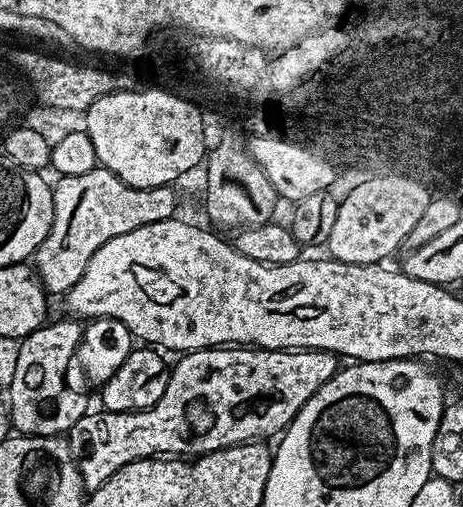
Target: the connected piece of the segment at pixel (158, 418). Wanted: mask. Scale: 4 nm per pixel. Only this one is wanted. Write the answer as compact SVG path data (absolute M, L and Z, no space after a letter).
M217 347L214 349L194 349L185 352L181 357L184 358L177 365L173 364L171 366L168 382L166 383L166 391L162 391L162 399L158 399L158 403L154 403L154 407L139 409L133 413L109 413L107 411L95 413L95 411L89 411L84 414L82 419L78 419L78 423L74 423L74 427L70 427L66 440L71 445L72 452L76 455L76 465L80 468L85 490L91 491L102 487L102 483L106 483L106 479L110 479L110 475L114 475L114 471L122 471L122 467L126 467L126 463L134 463L138 459L159 457L161 455L187 455L189 458L195 459L204 453L213 453L226 447L247 445L259 442L261 439L268 439L264 437L274 436L273 438L275 438L277 435L283 434L290 422L298 415L298 411L308 402L310 395L314 395L314 391L318 391L318 387L325 385L336 374L338 368L336 354L327 353L321 349L290 350L257 349L255 347Z

